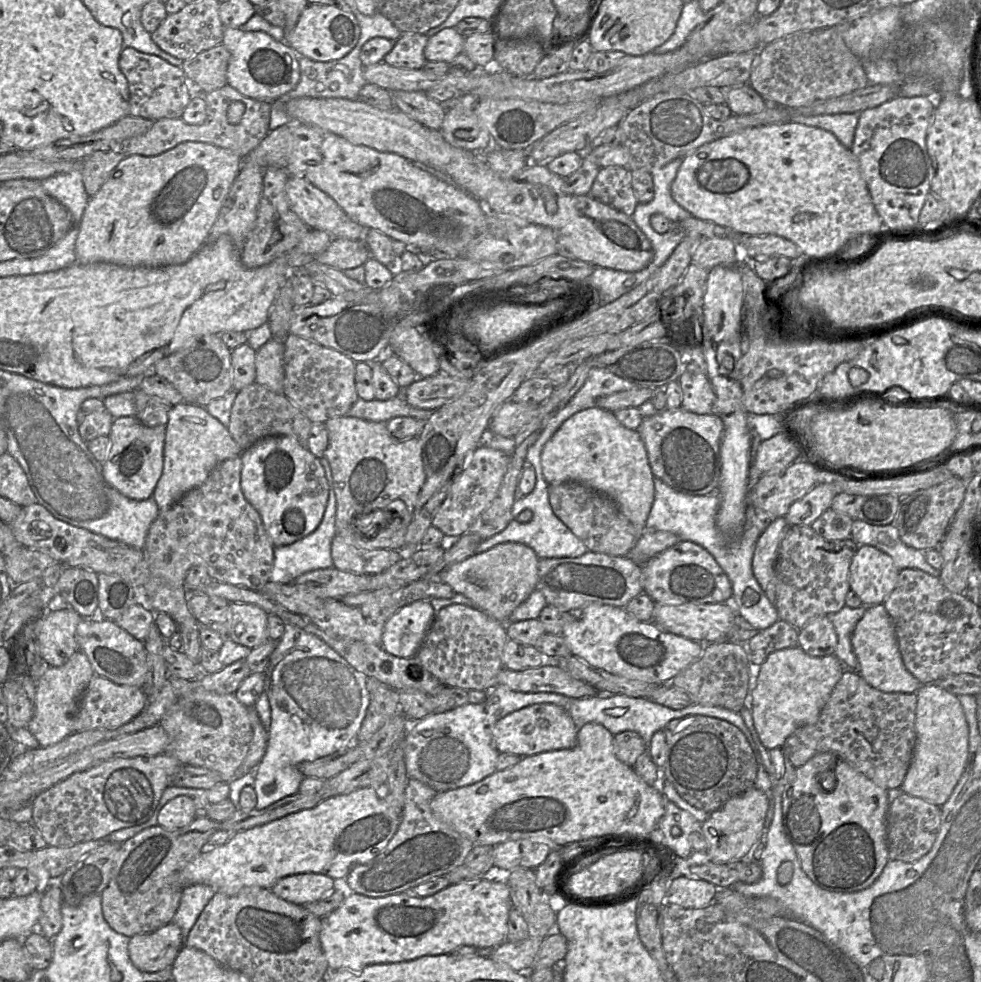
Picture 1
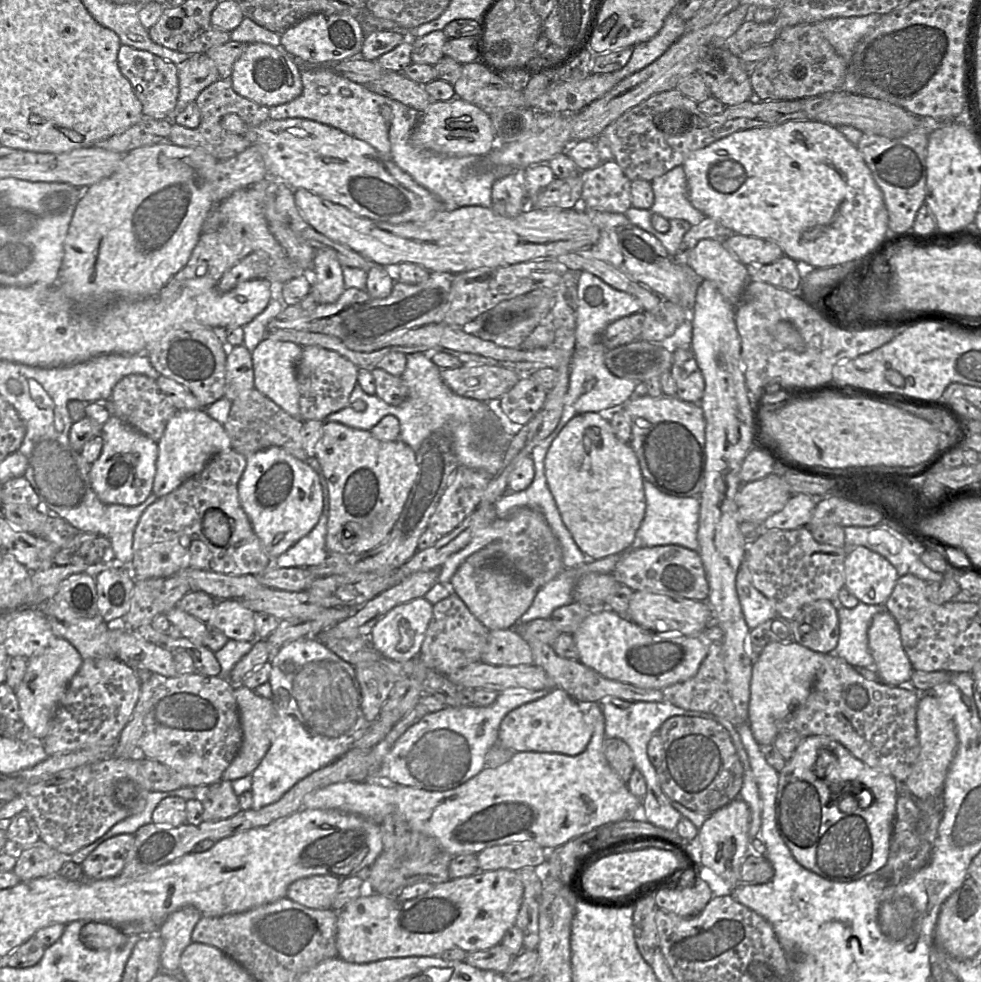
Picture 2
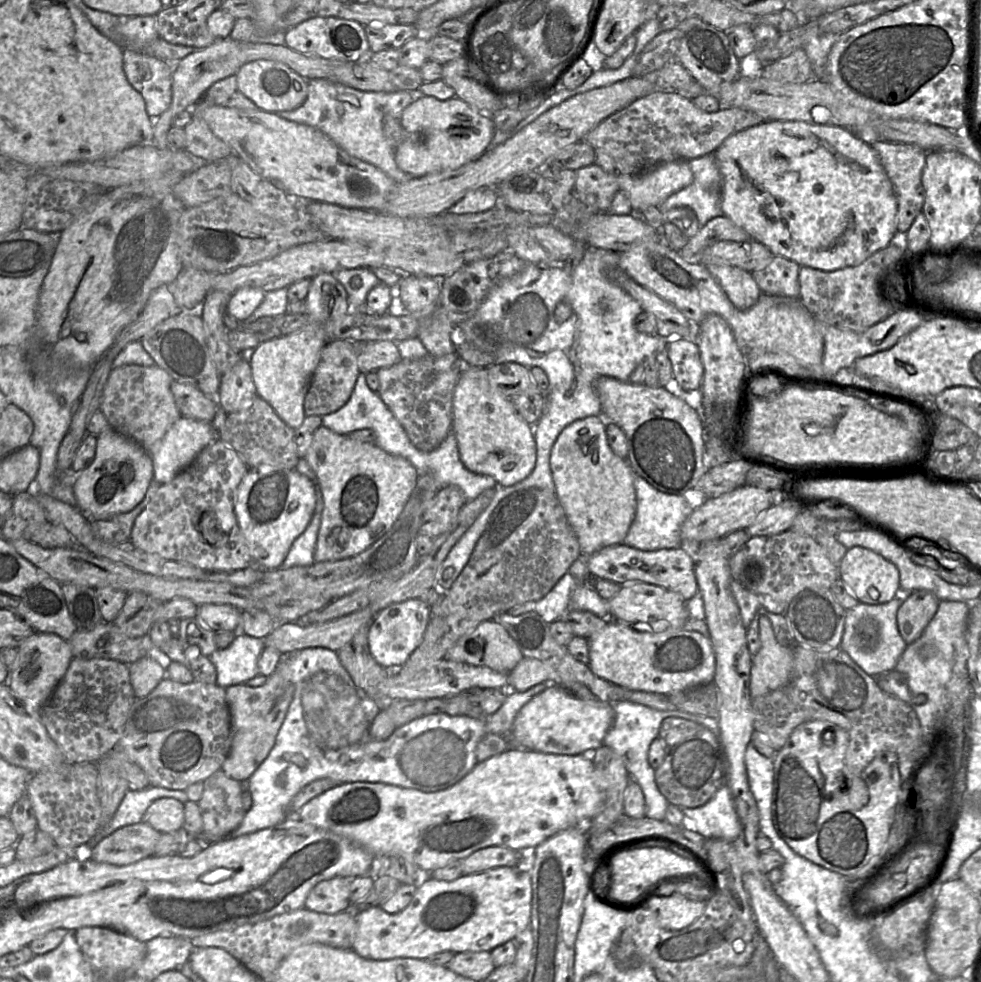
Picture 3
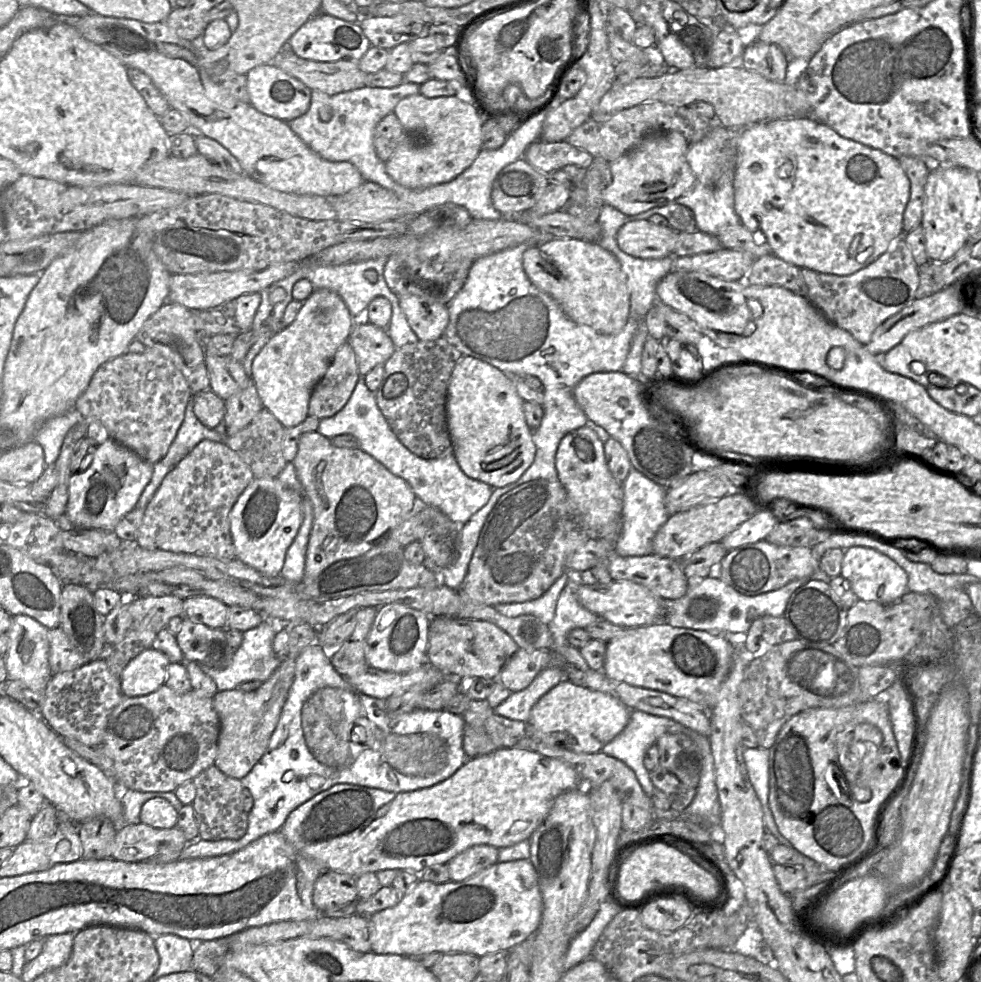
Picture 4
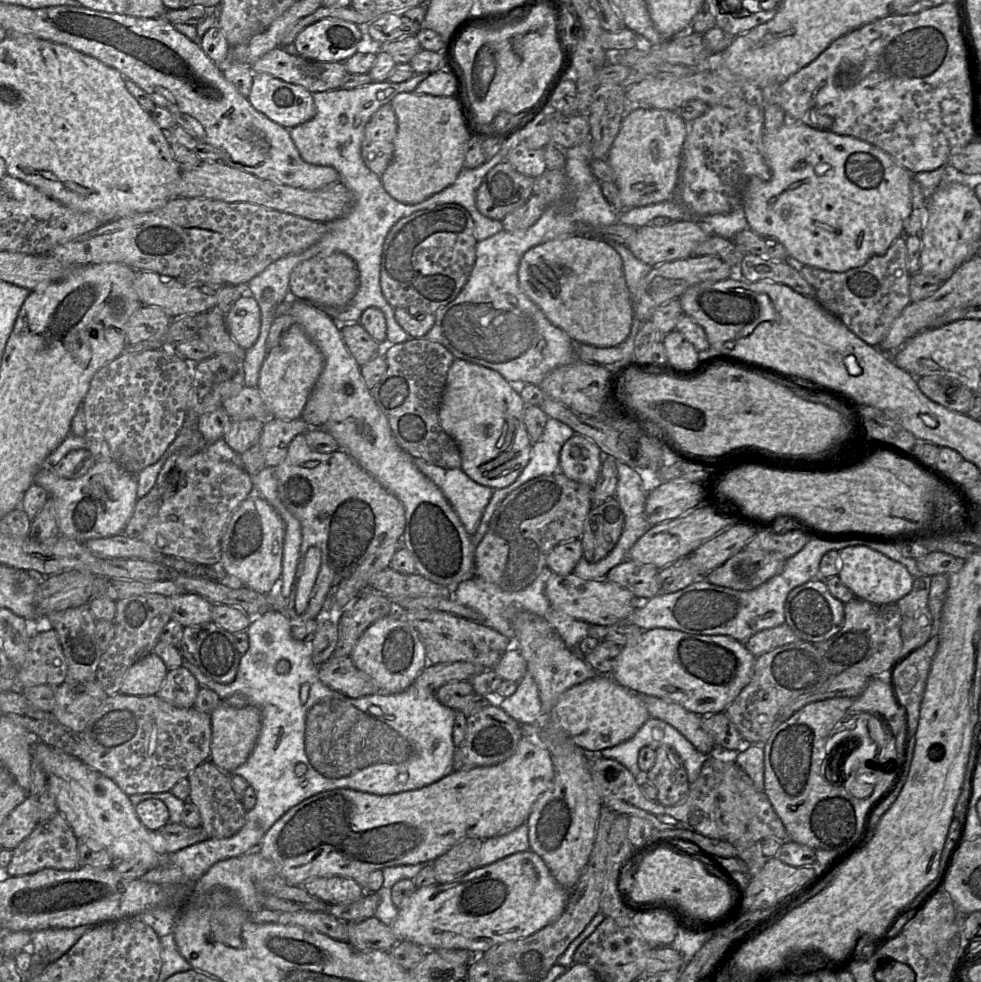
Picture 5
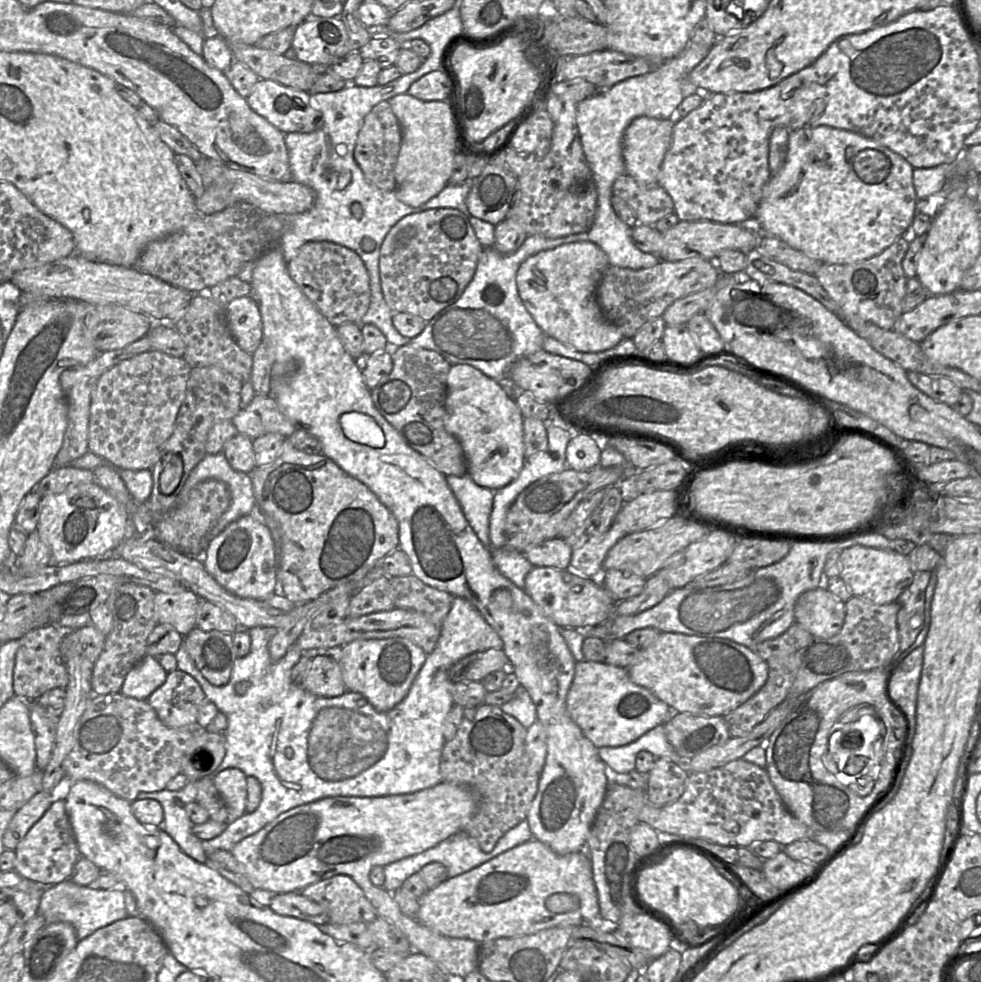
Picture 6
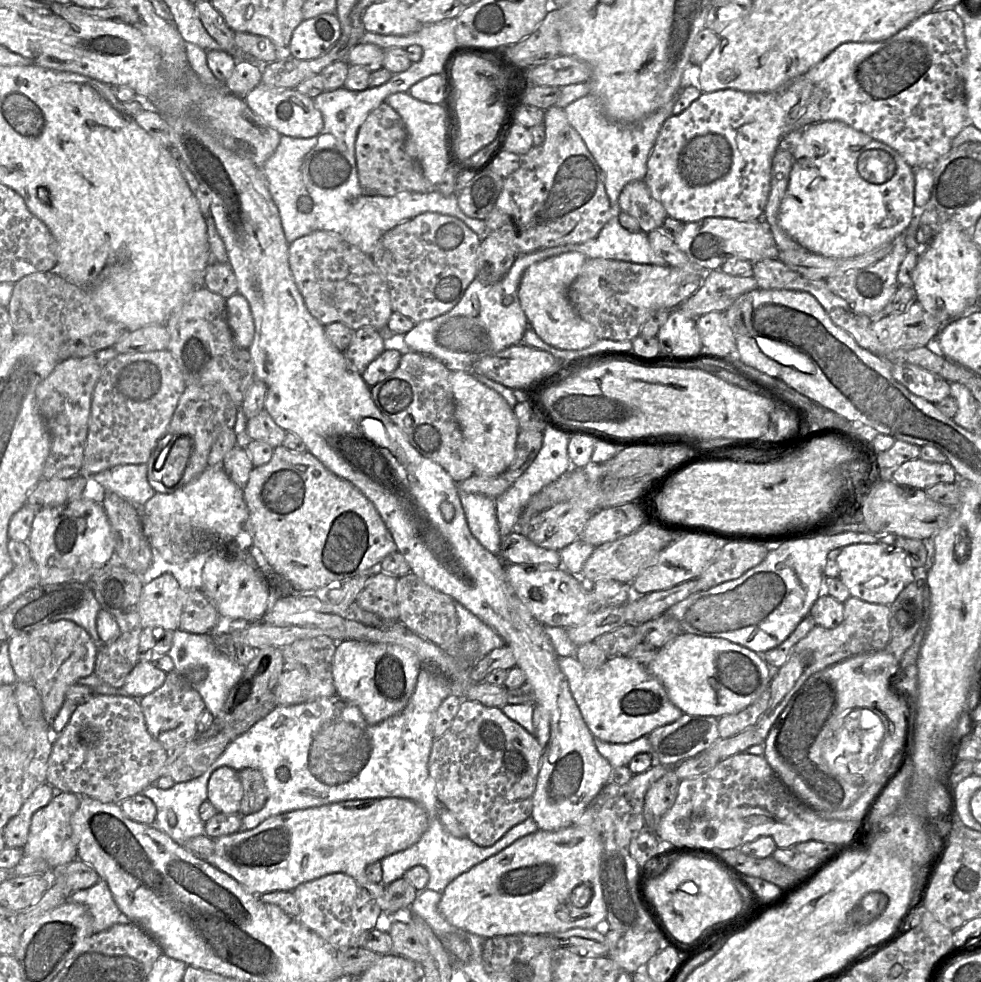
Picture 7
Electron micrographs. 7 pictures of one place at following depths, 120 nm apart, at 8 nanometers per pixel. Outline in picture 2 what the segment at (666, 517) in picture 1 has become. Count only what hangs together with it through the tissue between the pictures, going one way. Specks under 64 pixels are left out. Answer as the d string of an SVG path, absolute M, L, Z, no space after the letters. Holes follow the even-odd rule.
M643 481L646 511L643 521L636 532L633 547L655 547L678 545L699 553L697 539L700 512L699 497L675 497L658 490L652 483ZM744 561L736 575L735 585L741 610L749 630L778 616L773 604L754 587L751 573Z

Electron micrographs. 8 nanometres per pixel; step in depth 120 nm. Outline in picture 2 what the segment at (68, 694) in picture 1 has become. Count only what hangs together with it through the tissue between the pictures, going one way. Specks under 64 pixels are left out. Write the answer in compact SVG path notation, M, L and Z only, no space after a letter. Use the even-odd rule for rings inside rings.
M56 638L41 654L27 660L27 669L20 685L15 689L19 703L19 717L32 739L43 741L47 736L56 710L66 689L81 667L83 659L67 640Z

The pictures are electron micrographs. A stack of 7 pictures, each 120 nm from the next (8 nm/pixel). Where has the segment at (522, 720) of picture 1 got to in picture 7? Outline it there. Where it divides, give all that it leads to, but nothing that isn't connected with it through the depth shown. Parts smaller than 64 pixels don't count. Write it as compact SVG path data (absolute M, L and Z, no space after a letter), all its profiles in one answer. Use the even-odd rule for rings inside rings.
M626 655L610 657L596 669L587 669L573 657L558 657L560 670L565 675L570 693L581 716L594 738L607 743L629 743L642 736L648 736L654 729L673 723L683 712L668 698L662 683L641 665Z

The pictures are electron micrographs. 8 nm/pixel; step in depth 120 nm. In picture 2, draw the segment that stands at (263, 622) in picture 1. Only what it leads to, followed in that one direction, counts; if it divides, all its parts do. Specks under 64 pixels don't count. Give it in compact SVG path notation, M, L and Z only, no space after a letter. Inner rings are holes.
M217 600L206 624L211 629L220 630L231 640L254 642L257 640L254 616L255 612L239 600Z

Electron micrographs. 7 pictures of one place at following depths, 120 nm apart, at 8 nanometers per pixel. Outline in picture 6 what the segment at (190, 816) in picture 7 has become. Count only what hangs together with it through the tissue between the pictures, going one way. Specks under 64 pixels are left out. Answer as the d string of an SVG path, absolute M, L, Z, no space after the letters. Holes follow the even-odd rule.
M189 780L180 790L163 789L156 792L141 792L137 800L154 799L163 807L162 829L179 845L181 850L199 863L207 862L202 841L192 833L194 824L186 813L186 805L195 802L197 781Z

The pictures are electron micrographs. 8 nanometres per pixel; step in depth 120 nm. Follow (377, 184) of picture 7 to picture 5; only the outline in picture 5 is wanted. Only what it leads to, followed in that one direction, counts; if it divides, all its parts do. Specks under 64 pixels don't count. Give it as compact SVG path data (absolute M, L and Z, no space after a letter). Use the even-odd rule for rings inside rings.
M391 104L382 105L365 126L361 155L365 165L380 177L393 158L397 129Z

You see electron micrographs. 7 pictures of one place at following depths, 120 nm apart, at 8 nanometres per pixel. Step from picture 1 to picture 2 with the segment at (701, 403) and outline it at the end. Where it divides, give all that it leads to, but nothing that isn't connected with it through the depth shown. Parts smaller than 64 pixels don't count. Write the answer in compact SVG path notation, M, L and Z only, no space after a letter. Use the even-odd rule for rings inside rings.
M678 348L672 353L671 374L676 383L676 397L699 404L704 394L704 378L691 348Z

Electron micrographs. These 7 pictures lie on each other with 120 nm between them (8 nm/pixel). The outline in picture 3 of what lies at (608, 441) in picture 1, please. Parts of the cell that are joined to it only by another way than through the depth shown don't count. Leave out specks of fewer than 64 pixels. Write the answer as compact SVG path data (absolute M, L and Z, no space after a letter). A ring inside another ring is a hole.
M589 416L566 426L550 454L554 491L575 533L583 556L621 544L636 512L635 472L627 459L614 454L606 435L606 420Z

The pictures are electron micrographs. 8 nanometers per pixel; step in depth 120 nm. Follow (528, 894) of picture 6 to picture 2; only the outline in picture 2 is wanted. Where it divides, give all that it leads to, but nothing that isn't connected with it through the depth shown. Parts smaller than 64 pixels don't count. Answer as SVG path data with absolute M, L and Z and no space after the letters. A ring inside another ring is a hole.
M509 869L478 871L471 876L450 879L441 884L434 884L427 893L406 901L400 901L396 898L396 896L381 895L375 892L364 892L361 896L348 903L343 909L337 912L337 956L349 963L365 964L387 958L439 956L443 952L453 948L460 948L467 953L488 950L500 944L505 933L515 925L517 915L521 907L523 894L524 886L522 881L518 877L516 871Z

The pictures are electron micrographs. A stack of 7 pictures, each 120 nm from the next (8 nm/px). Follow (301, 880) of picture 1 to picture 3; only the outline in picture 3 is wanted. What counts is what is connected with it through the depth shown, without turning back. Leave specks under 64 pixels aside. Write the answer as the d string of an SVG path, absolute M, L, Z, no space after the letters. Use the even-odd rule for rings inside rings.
M333 877L319 882L309 892L304 908L324 914L347 911L350 906L351 879Z

